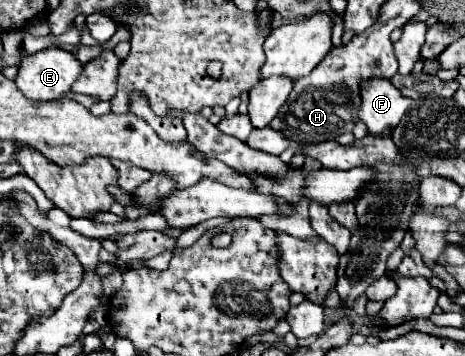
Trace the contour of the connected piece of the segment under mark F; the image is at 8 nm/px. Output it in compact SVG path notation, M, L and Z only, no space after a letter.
M371 78L361 84L359 118L367 124L371 136L393 130L407 112L411 98L403 96L389 80Z

